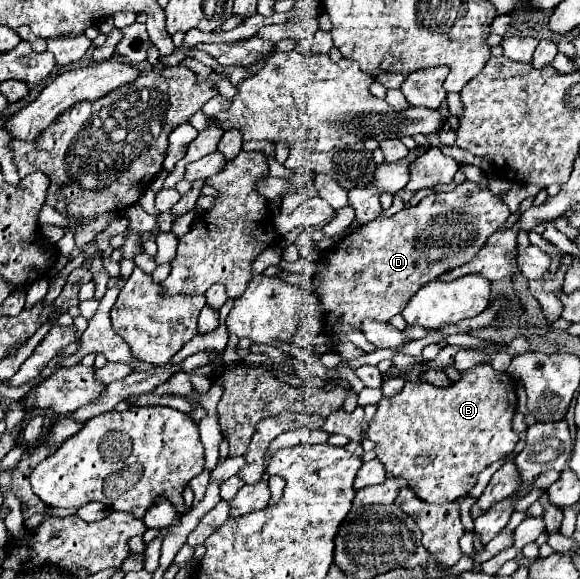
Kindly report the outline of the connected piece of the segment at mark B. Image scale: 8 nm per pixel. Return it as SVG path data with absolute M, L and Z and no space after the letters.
M480 364L462 372L460 382L448 388L406 382L400 394L378 402L366 436L376 442L374 452L386 472L404 478L420 500L444 504L468 496L484 468L512 454L520 440L510 426L514 410L516 380Z

